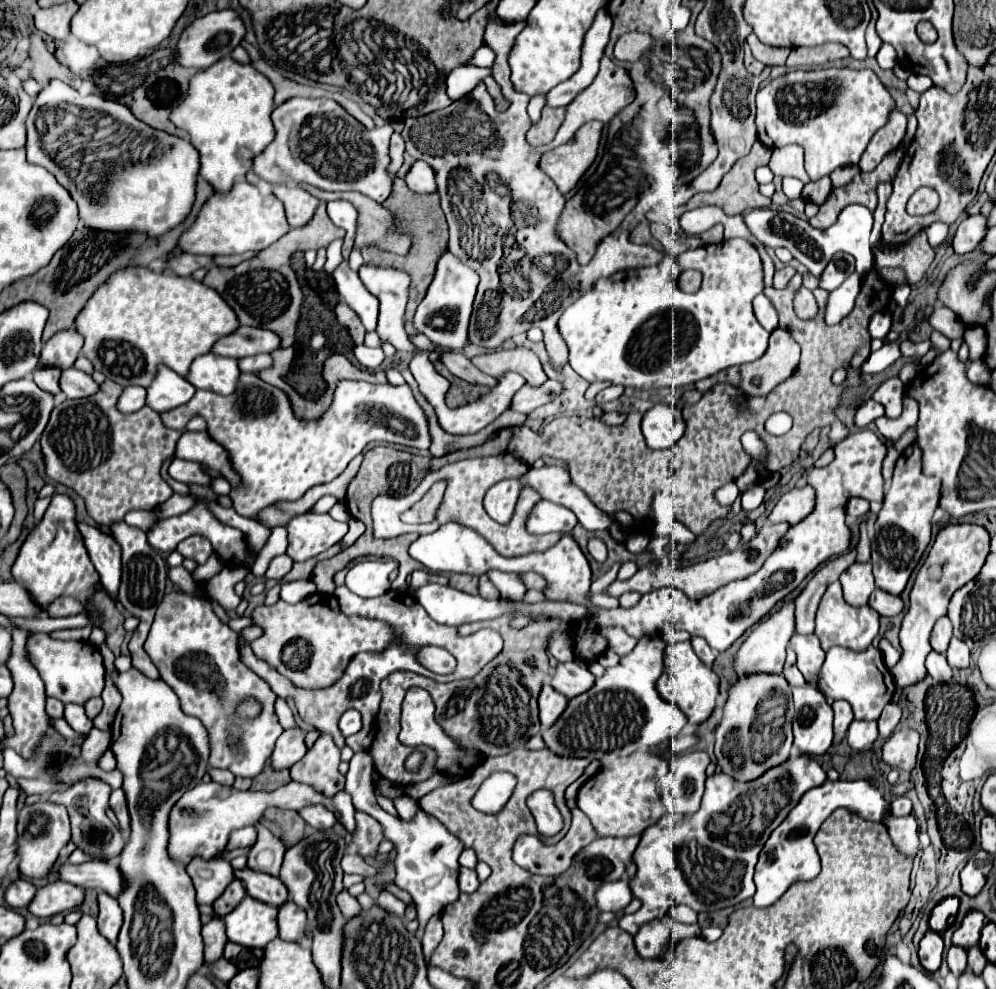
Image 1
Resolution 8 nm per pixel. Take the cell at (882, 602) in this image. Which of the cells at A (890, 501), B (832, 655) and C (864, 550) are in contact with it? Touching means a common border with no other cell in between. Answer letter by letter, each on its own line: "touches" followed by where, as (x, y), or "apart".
A: touches (887, 592)
B: apart
C: apart

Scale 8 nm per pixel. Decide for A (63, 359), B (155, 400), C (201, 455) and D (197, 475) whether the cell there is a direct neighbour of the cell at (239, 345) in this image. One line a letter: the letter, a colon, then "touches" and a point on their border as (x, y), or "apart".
A: apart
B: apart
C: apart
D: apart

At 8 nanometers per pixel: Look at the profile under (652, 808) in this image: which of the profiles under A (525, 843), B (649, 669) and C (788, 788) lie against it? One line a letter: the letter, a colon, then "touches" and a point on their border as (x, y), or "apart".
A: touches (589, 820)
B: touches (626, 755)
C: touches (654, 823)

